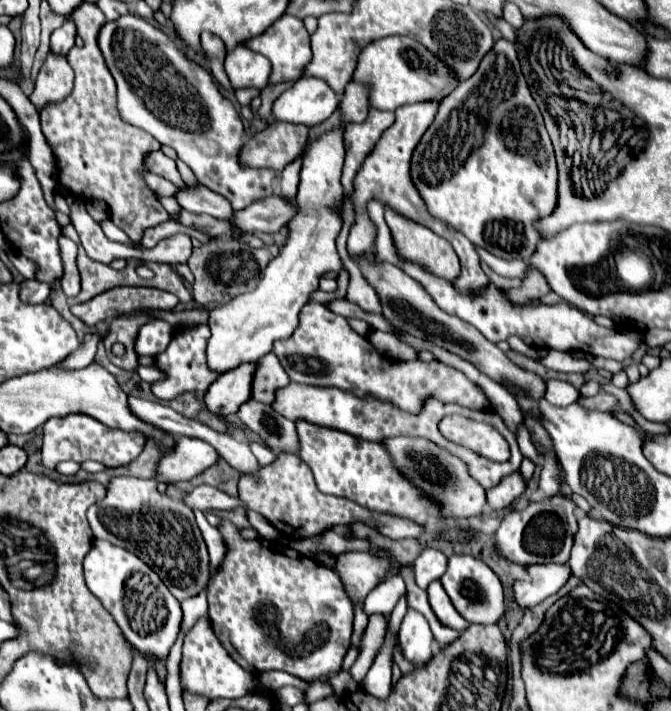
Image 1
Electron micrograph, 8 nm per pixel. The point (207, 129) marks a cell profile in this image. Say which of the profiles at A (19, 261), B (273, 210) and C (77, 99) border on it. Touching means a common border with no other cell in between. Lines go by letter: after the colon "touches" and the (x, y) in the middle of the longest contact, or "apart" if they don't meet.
A: apart
B: touches (252, 202)
C: touches (116, 90)

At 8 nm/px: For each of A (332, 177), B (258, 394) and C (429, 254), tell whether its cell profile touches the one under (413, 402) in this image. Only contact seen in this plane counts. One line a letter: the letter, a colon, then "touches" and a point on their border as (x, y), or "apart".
A: touches (293, 331)
B: touches (281, 366)
C: apart

